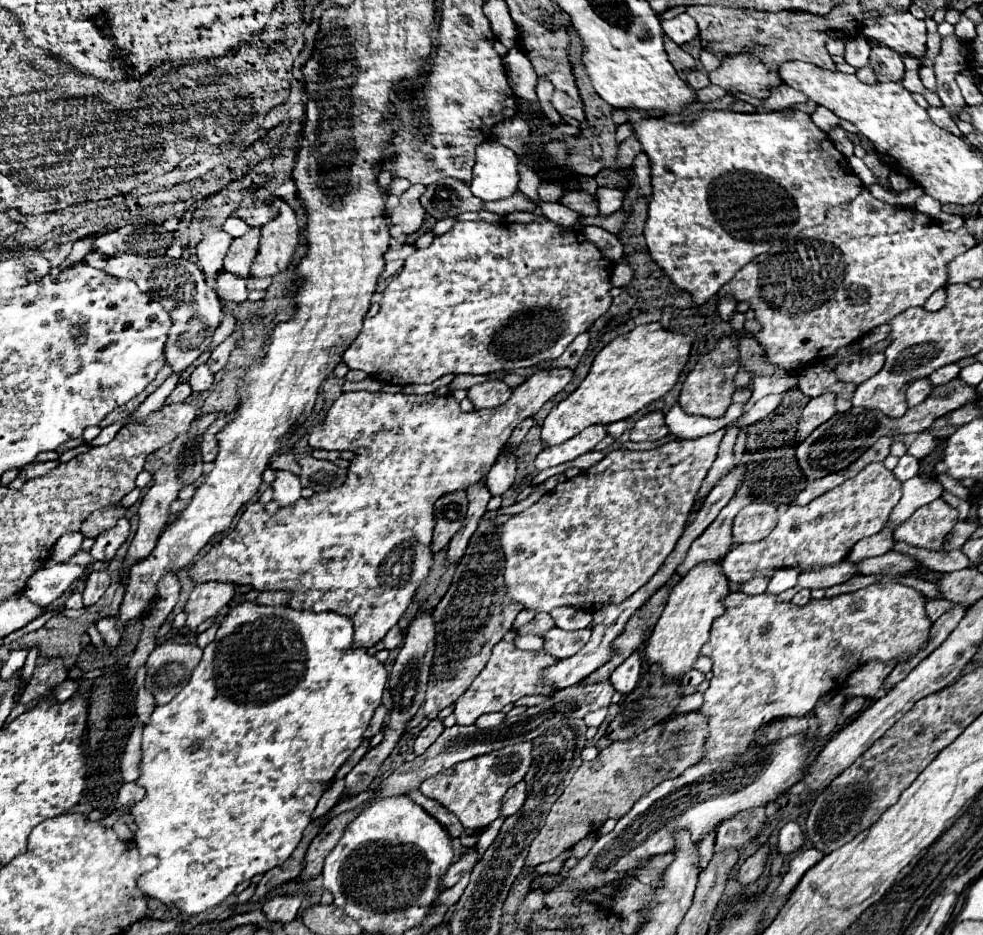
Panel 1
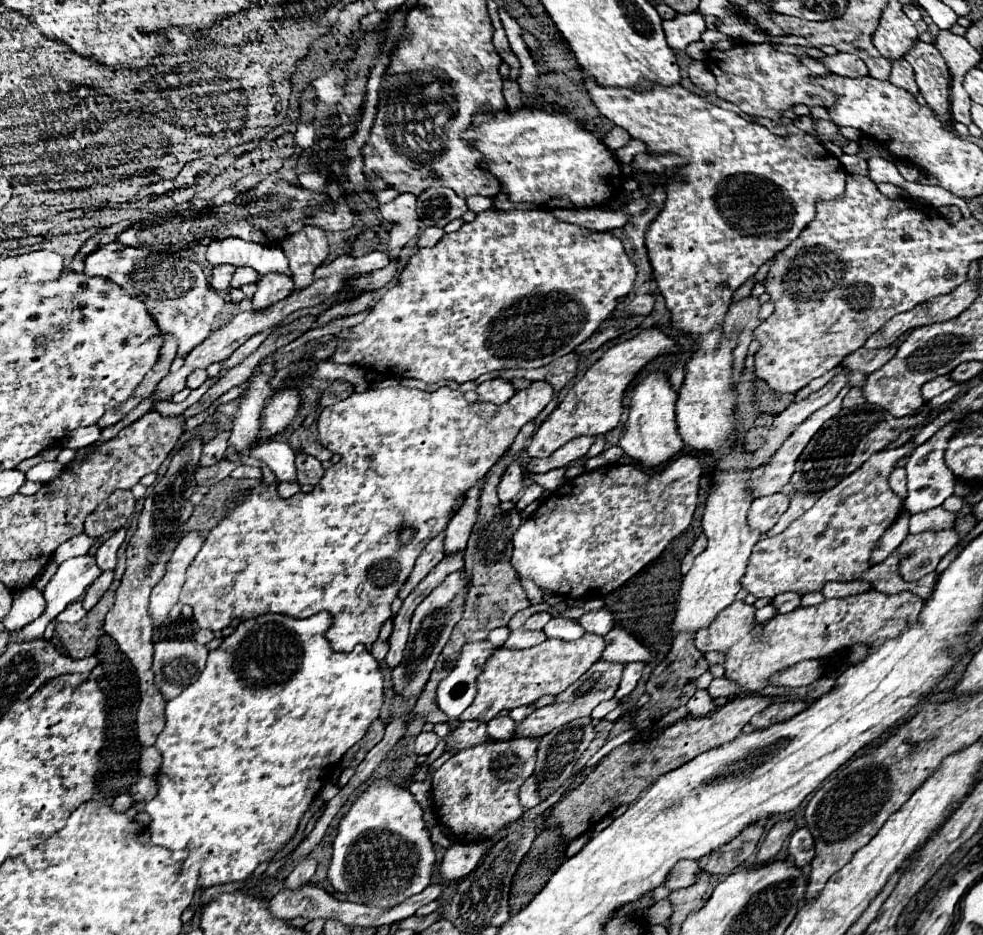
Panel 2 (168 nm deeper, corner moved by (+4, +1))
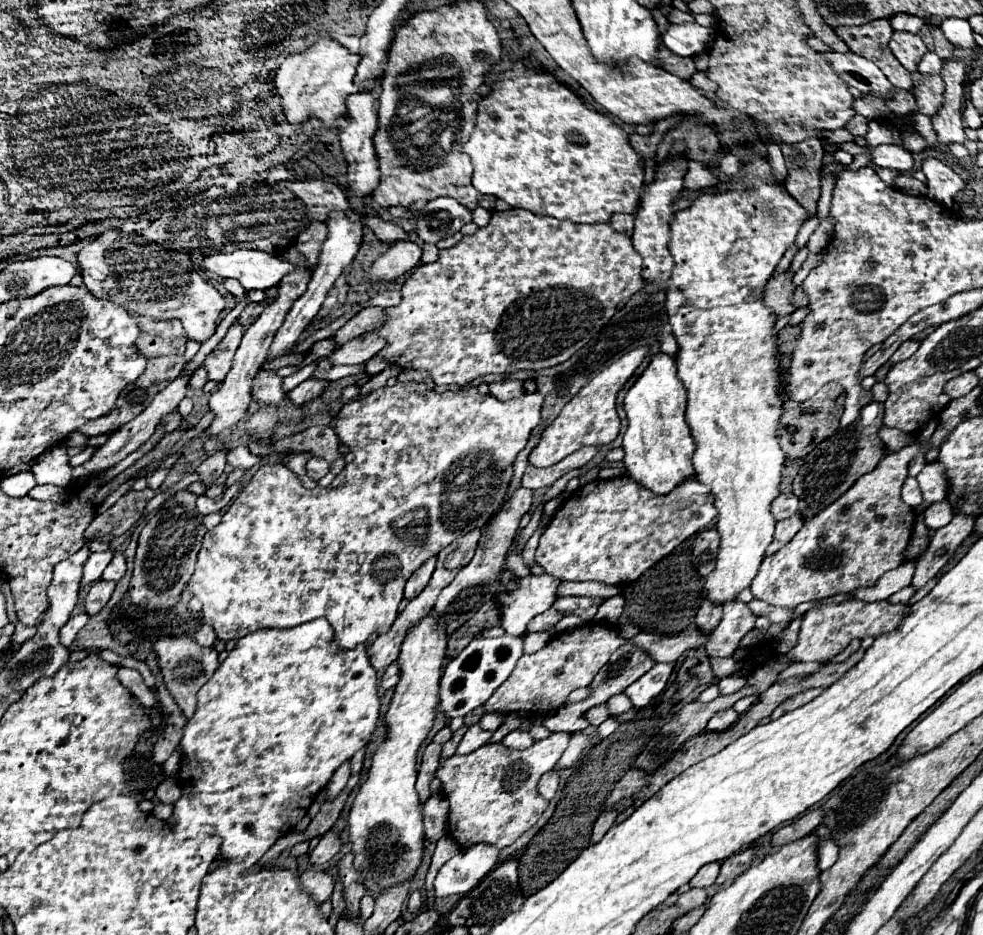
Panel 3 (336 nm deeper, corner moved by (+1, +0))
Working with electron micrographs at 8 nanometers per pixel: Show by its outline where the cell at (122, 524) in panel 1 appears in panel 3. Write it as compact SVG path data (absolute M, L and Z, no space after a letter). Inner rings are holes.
M114 552L114 558L112 558L110 564L106 566L102 578L104 578L104 580L114 580L114 582L118 582L124 572L126 572L126 560L124 560L124 556L122 556L120 552Z

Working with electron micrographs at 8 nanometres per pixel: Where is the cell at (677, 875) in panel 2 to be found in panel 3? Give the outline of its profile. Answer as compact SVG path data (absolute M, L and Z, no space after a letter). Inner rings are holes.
M712 862L710 866L702 866L702 870L698 870L698 874L690 880L692 888L708 888L714 884L716 876L720 870L720 862Z

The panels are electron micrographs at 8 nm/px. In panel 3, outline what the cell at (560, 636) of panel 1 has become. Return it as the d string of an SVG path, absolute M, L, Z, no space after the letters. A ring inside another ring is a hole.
M562 616L554 628L556 628L556 632L570 632L570 630L578 628L580 624L582 624L580 616Z

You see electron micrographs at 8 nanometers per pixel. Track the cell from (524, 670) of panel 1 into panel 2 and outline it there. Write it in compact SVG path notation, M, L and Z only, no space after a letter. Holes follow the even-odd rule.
M585 633L577 641L561 641L561 639L547 639L537 647L525 651L511 651L511 649L497 649L491 661L487 661L483 669L483 677L479 679L479 693L475 701L461 713L461 721L477 719L477 721L491 721L501 711L511 711L521 705L531 705L543 695L559 695L571 683L575 683L593 663L601 659L605 649L605 637Z

